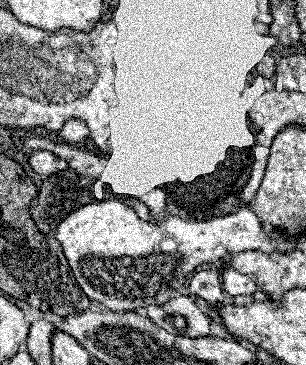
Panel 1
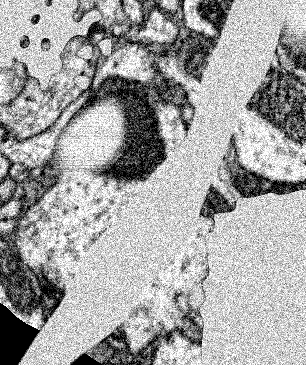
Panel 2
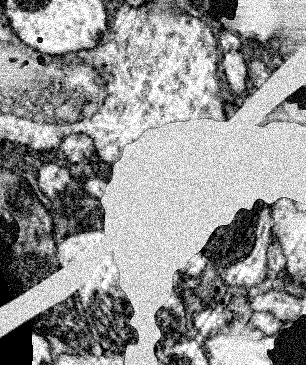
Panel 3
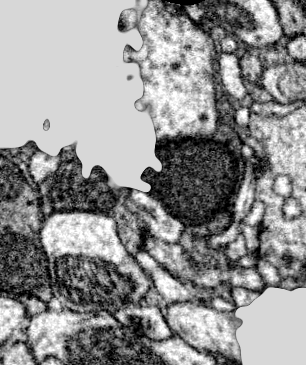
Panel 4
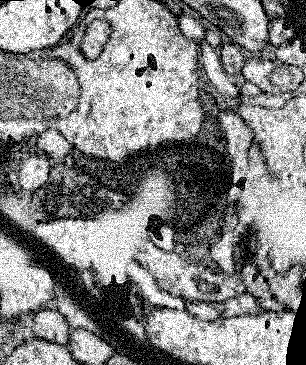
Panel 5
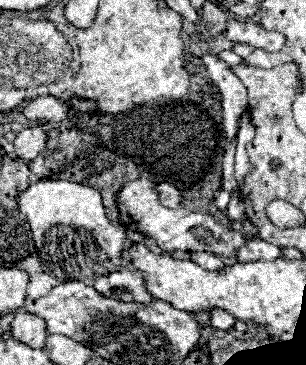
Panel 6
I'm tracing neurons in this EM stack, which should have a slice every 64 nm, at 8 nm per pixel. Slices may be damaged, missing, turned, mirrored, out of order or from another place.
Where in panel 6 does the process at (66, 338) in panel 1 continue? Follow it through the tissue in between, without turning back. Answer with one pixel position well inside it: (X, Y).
(68, 353)

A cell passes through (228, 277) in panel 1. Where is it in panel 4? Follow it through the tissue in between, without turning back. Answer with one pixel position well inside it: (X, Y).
(243, 299)

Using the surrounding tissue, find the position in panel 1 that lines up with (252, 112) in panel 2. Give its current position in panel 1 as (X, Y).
(136, 253)

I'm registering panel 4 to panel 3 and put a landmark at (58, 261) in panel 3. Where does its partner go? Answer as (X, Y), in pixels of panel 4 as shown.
(43, 248)

